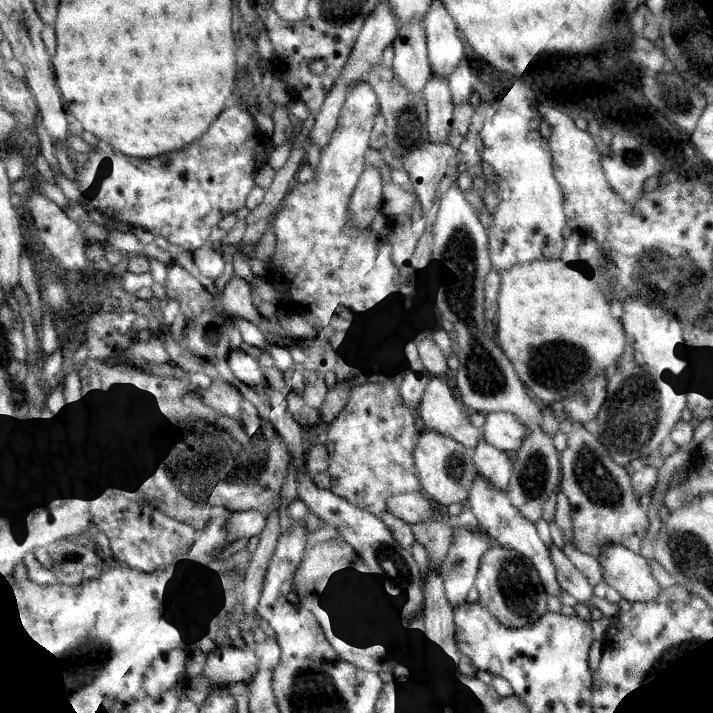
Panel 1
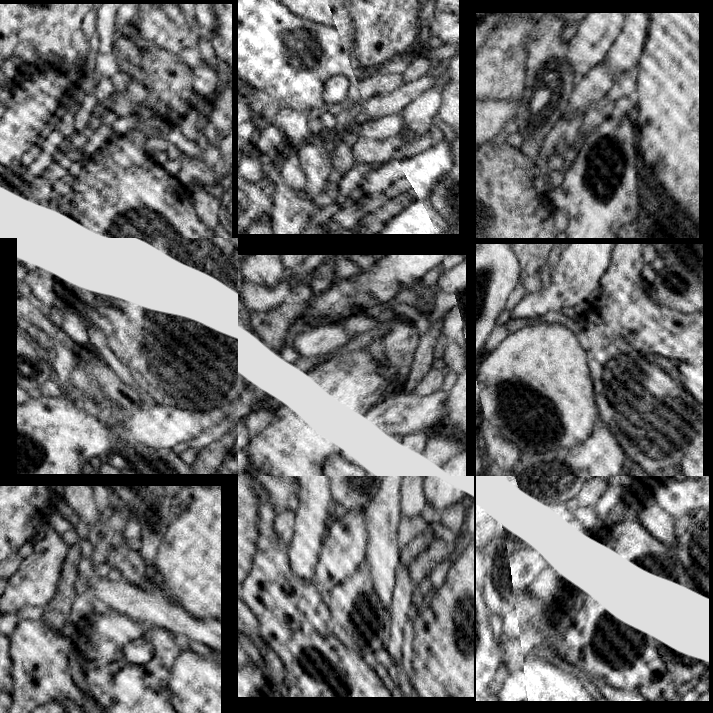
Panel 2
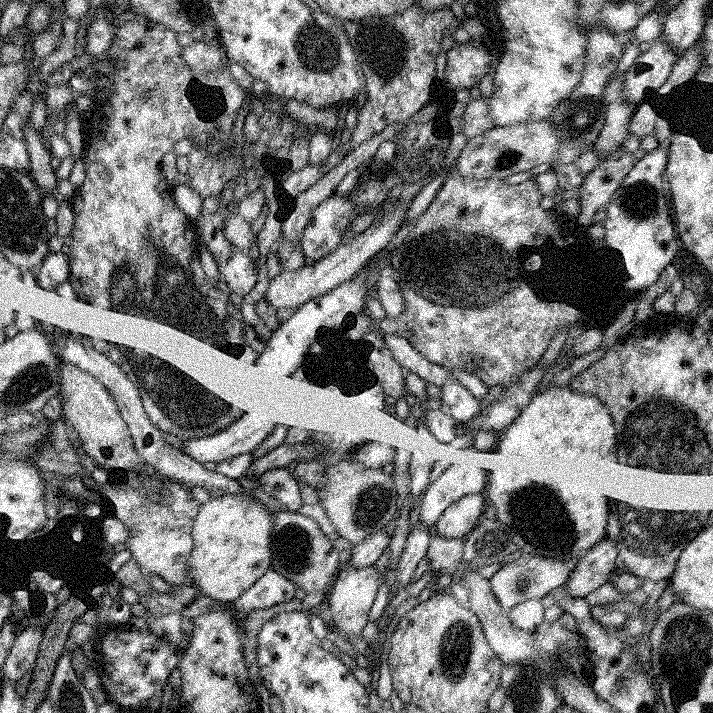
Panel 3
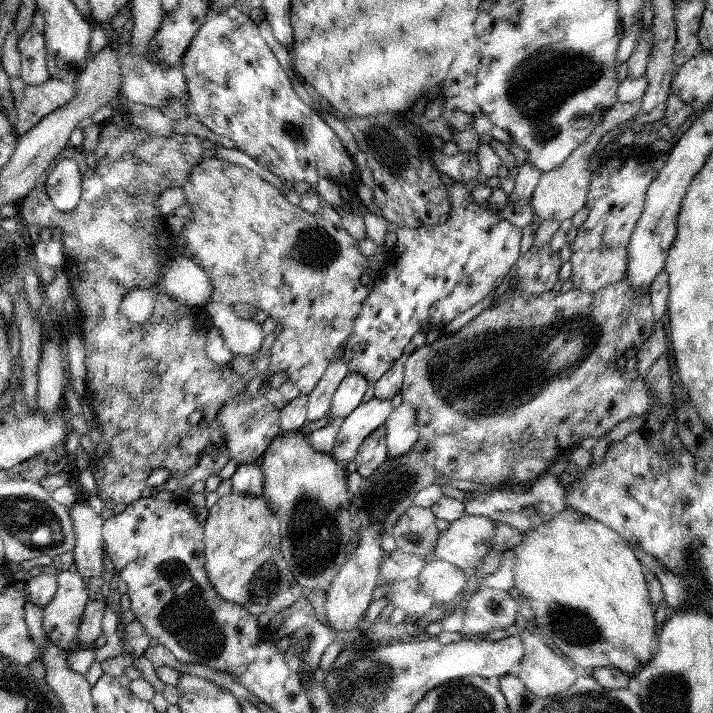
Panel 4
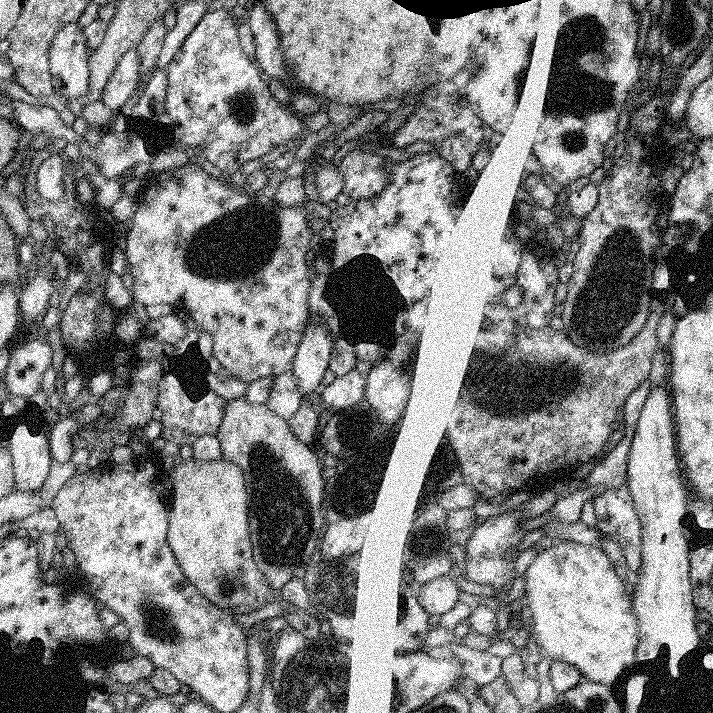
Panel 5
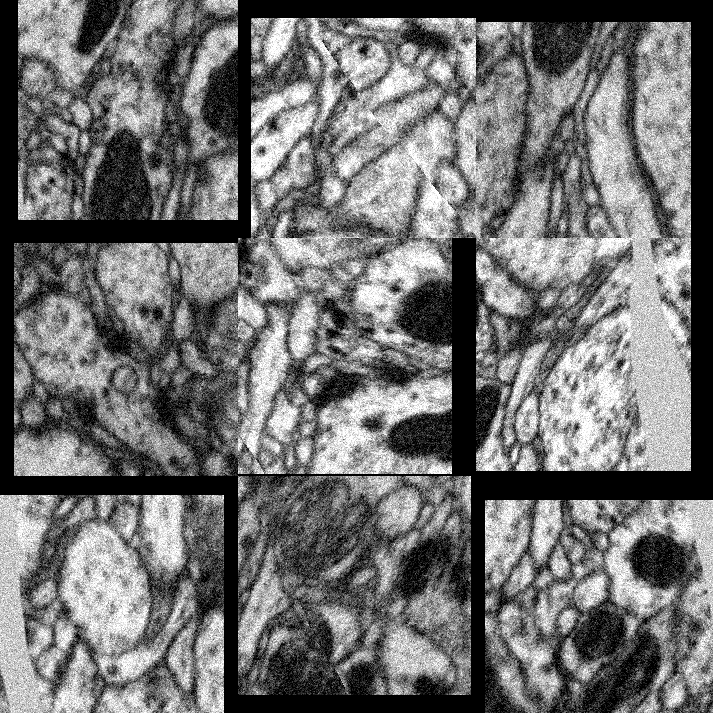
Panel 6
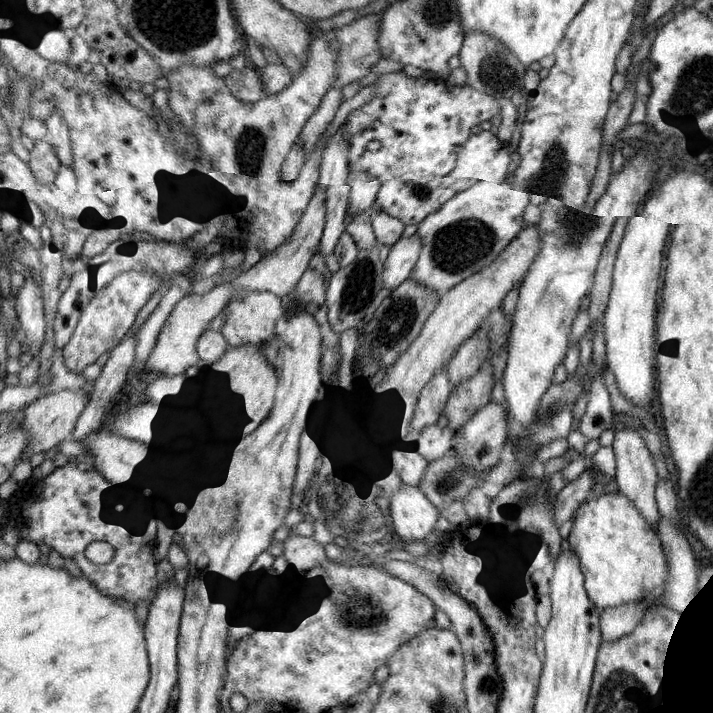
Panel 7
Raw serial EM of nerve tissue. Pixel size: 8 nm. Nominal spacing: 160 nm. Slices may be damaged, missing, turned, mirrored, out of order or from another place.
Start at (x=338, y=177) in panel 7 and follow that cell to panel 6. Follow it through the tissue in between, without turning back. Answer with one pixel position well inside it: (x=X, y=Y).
(x=549, y=517)

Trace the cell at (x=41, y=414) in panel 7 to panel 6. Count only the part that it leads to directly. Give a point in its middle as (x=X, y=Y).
(x=382, y=200)

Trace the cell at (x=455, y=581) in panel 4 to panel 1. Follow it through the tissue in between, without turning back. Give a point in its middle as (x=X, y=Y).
(x=504, y=429)

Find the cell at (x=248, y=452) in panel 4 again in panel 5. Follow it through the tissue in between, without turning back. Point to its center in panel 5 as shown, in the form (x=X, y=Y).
(x=187, y=408)

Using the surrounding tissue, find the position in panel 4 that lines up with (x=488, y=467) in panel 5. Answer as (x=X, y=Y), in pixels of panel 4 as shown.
(x=477, y=462)

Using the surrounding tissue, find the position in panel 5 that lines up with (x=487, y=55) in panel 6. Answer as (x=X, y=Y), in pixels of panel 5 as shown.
(x=524, y=352)

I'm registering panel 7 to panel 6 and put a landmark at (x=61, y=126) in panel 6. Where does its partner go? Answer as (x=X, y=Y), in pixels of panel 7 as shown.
(x=496, y=124)

